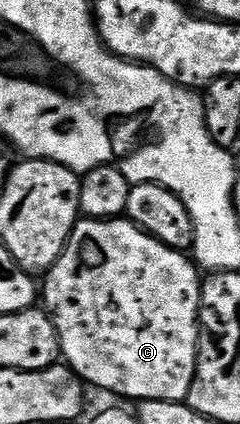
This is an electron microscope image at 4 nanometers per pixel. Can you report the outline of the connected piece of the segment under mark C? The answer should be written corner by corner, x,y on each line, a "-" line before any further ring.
126,218
117,220
80,219
75,229
69,234
67,245
57,262
45,274
41,284
41,300
45,311
55,324
59,335
59,350
68,368
83,381
84,385
100,388
103,392
112,392
115,396
124,396
127,400
168,400
174,404
186,401
195,377
195,363
199,353
199,293
201,291
201,272
184,253
173,250
148,232
143,232
134,222

